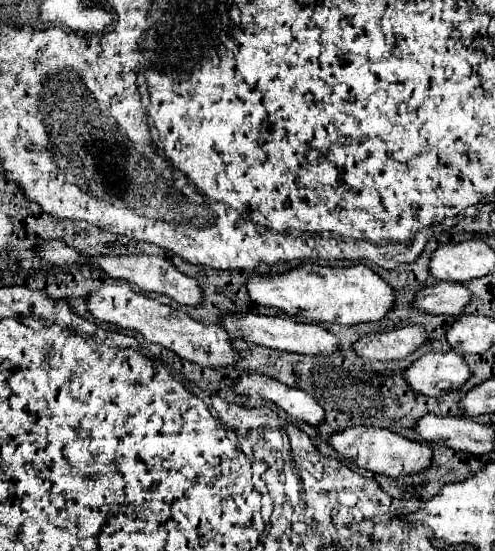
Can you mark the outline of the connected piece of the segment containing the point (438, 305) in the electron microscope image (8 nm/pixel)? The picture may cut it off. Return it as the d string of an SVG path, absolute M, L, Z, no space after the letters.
M439 282L433 286L423 288L415 302L413 308L421 310L425 314L449 314L449 316L459 316L463 308L469 302L467 288L457 282Z

